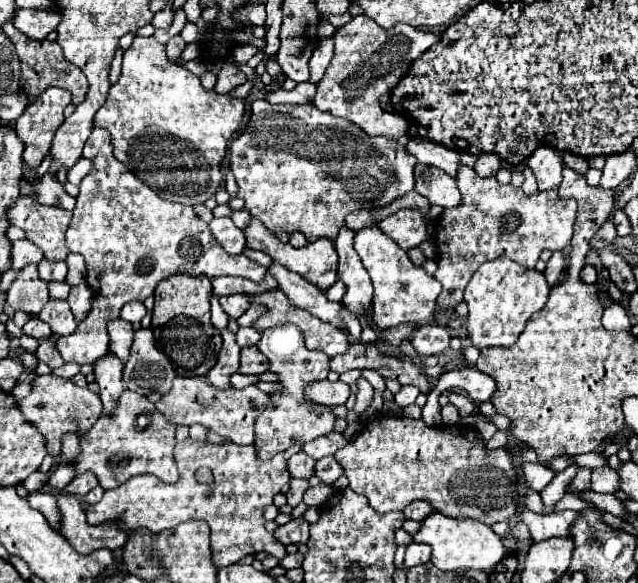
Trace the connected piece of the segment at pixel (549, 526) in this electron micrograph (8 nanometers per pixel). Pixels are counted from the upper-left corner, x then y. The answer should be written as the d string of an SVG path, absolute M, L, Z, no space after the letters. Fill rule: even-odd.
M523 511L523 523L529 527L533 541L543 541L549 537L567 537L571 523L575 523L577 511L559 511L549 515L535 515L533 511Z

